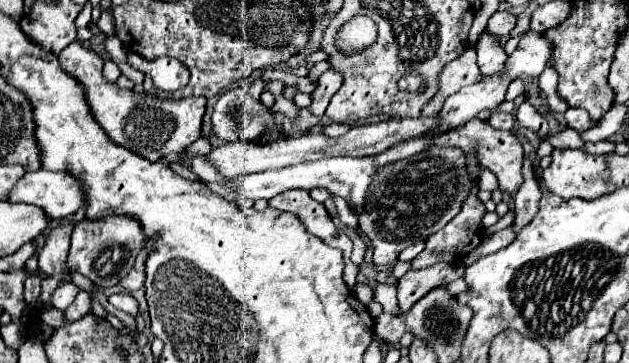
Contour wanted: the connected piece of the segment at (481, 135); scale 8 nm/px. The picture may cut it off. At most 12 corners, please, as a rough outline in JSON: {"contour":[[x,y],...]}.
{"contour":[[470,119],[434,135],[434,147],[476,153],[500,189],[522,185],[520,141],[488,121]]}

